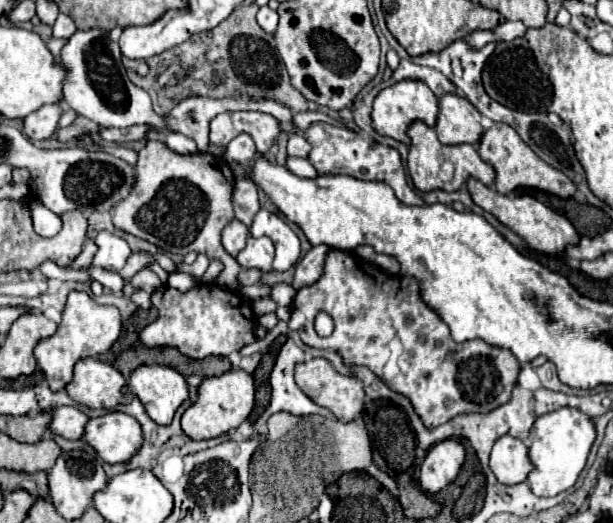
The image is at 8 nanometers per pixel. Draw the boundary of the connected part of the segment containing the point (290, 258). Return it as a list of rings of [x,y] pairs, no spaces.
[[[260,209],[254,217],[254,223],[250,225],[252,237],[270,237],[276,247],[274,257],[274,271],[288,271],[300,257],[300,239],[298,235],[288,227],[288,223],[278,217],[276,213],[270,213],[266,209]]]

